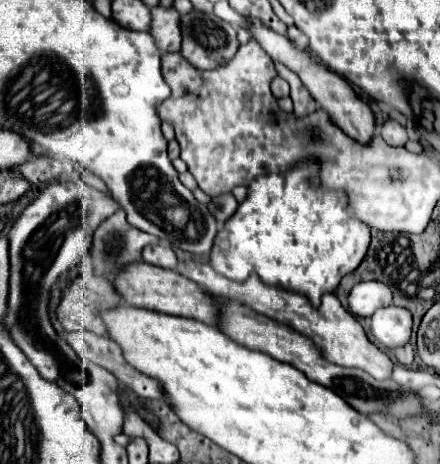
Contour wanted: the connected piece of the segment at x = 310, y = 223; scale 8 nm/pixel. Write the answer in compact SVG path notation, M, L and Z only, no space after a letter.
M306 157L302 161L298 161L296 165L292 165L290 169L282 171L282 173L262 173L258 175L250 185L248 185L248 197L244 199L244 203L238 205L236 213L224 223L222 231L218 231L216 239L214 239L214 247L212 247L212 253L210 253L210 263L214 265L214 269L232 279L232 281L244 281L248 279L250 273L256 273L264 283L268 285L274 285L274 287L282 287L282 289L288 289L288 291L302 291L306 293L306 297L312 301L312 305L320 305L320 297L328 291L334 291L340 283L340 279L346 275L346 273L352 273L360 261L364 259L366 251L368 251L368 245L370 245L370 227L366 223L362 223L358 217L354 217L350 211L348 211L348 195L342 191L342 189L324 189L320 185L320 161L316 161L316 157Z

